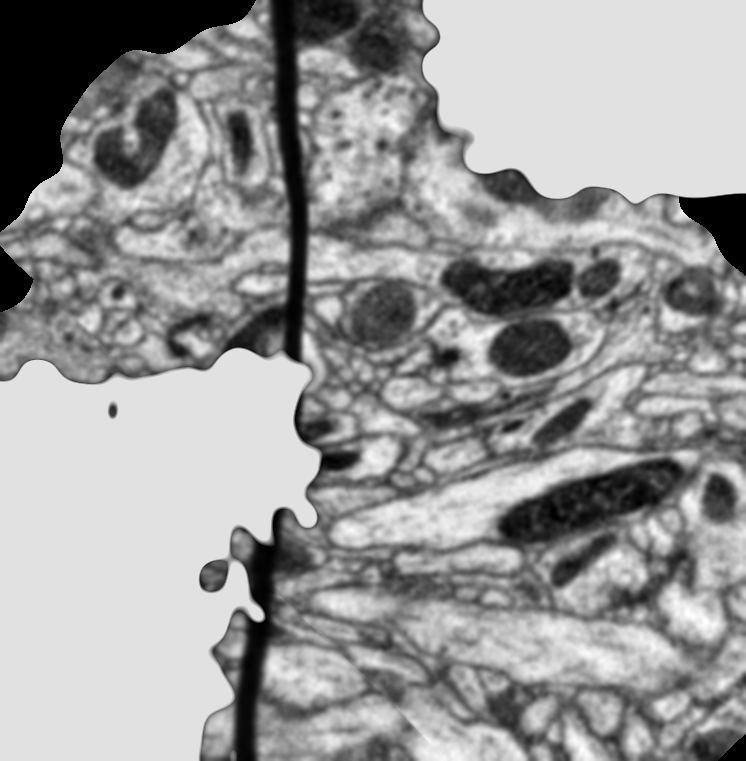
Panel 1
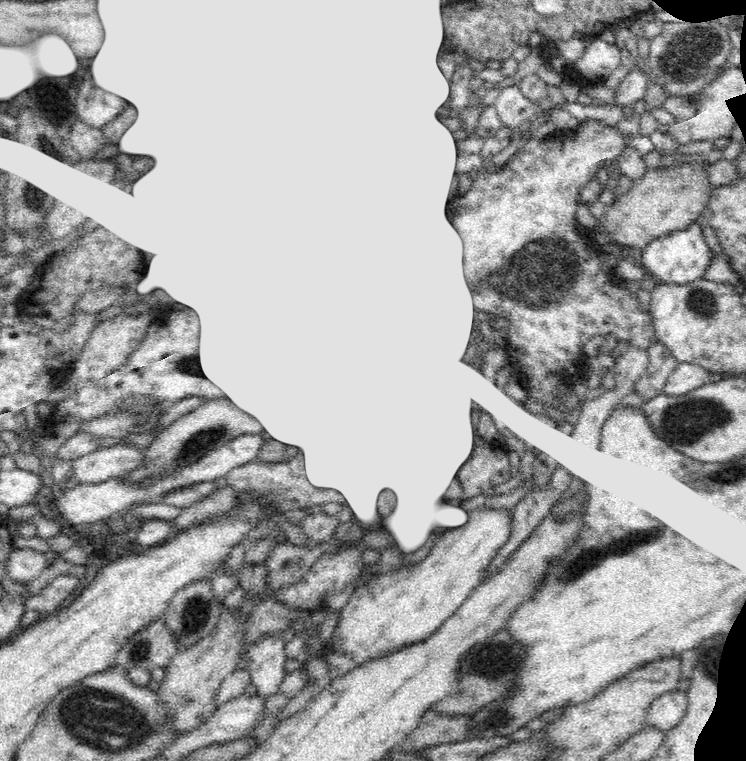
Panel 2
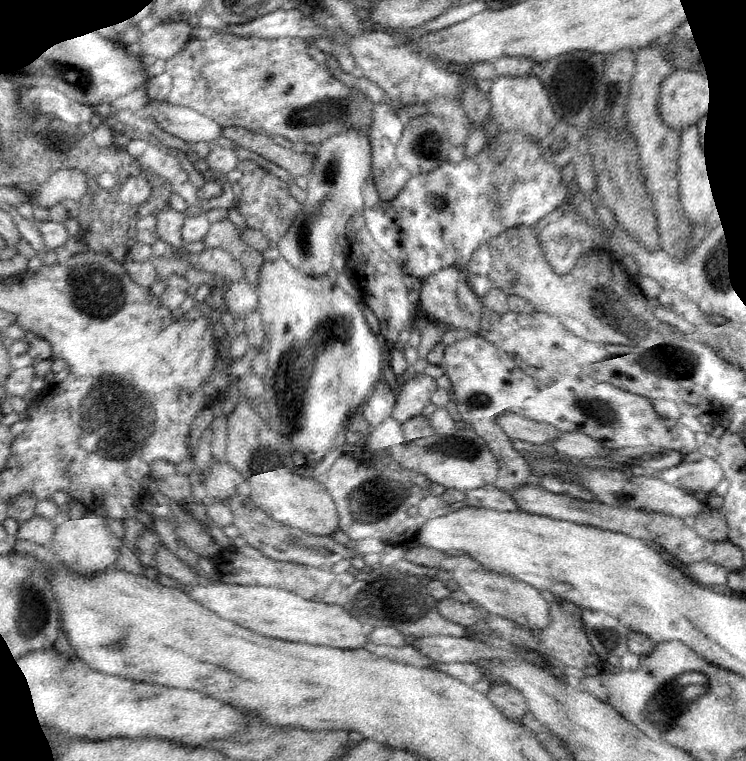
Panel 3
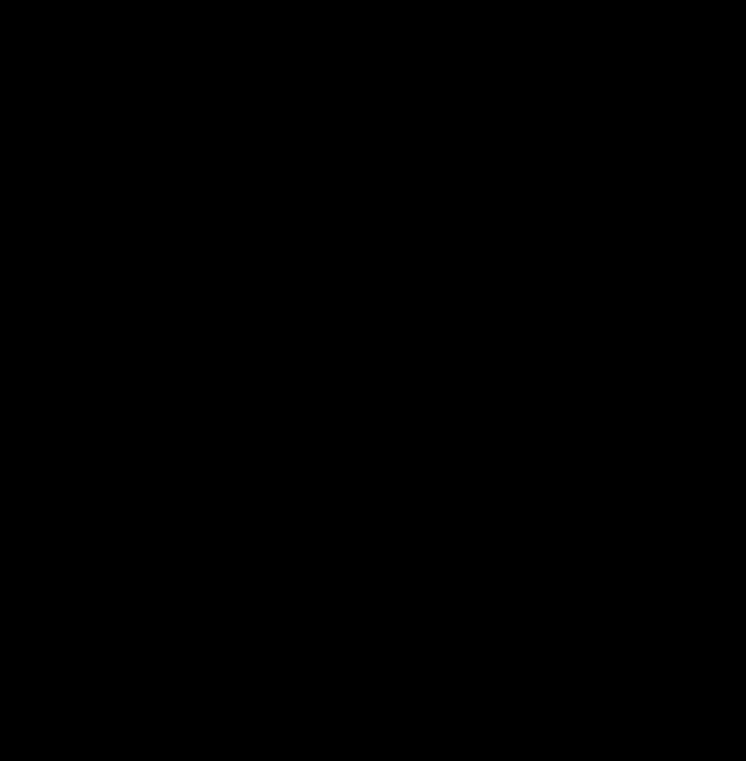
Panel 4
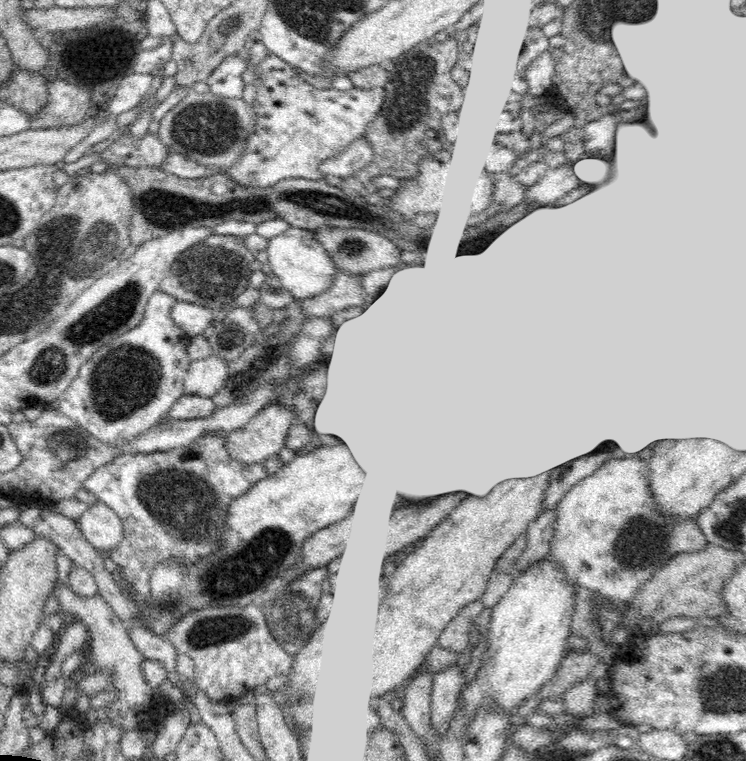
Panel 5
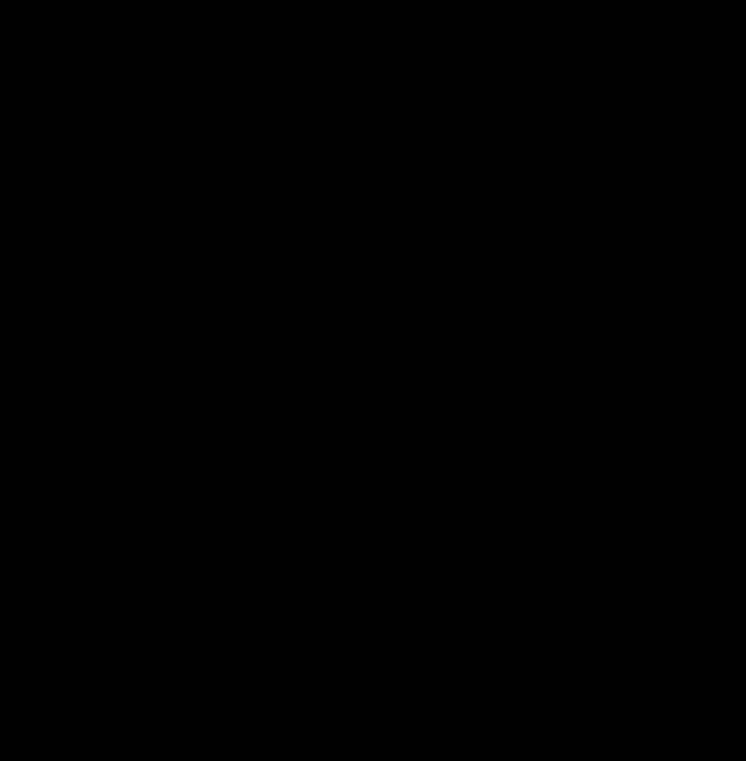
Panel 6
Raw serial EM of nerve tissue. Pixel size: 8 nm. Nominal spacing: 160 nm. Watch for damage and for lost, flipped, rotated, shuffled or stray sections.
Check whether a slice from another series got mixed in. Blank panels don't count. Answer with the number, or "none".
none

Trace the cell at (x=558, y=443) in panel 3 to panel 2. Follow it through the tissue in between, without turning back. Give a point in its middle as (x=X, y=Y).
(x=104, y=463)

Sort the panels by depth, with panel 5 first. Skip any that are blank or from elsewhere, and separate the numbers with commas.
5, 1, 3, 2

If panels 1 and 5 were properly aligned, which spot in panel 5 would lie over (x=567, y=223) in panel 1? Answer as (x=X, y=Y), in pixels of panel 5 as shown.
(x=36, y=312)

